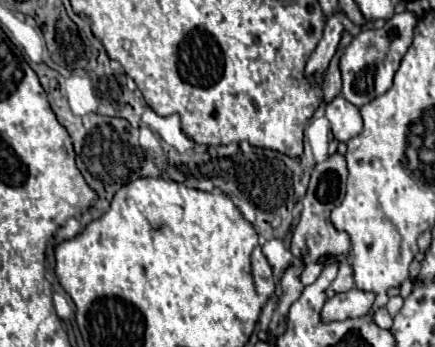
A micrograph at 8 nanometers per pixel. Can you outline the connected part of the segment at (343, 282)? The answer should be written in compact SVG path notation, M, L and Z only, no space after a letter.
M336 255L332 257L332 261L340 261L340 271L338 271L338 277L334 279L332 287L330 287L330 297L336 295L336 293L344 293L348 289L352 289L354 285L354 277L352 277L352 267L348 265L348 257L346 255Z

